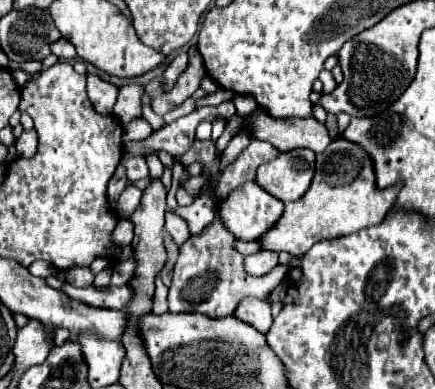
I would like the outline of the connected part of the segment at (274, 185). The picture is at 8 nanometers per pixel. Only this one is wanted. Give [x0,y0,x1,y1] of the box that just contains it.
[257,149,315,203]

